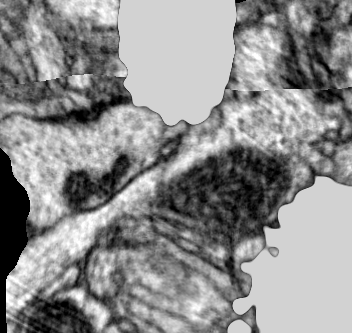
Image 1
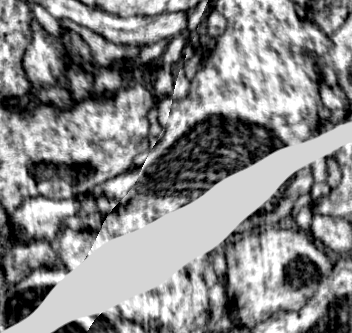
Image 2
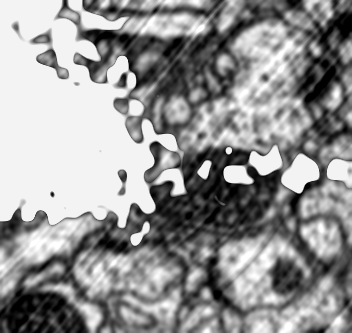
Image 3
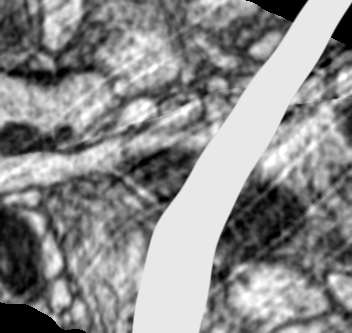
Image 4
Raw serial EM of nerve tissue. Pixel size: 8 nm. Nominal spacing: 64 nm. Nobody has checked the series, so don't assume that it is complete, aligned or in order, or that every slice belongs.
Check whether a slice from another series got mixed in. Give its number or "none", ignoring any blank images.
none

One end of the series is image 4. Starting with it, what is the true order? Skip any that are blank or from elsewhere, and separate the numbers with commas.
4, 1, 3, 2

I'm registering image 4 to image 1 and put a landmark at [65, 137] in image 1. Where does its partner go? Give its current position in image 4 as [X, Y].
[19, 93]

